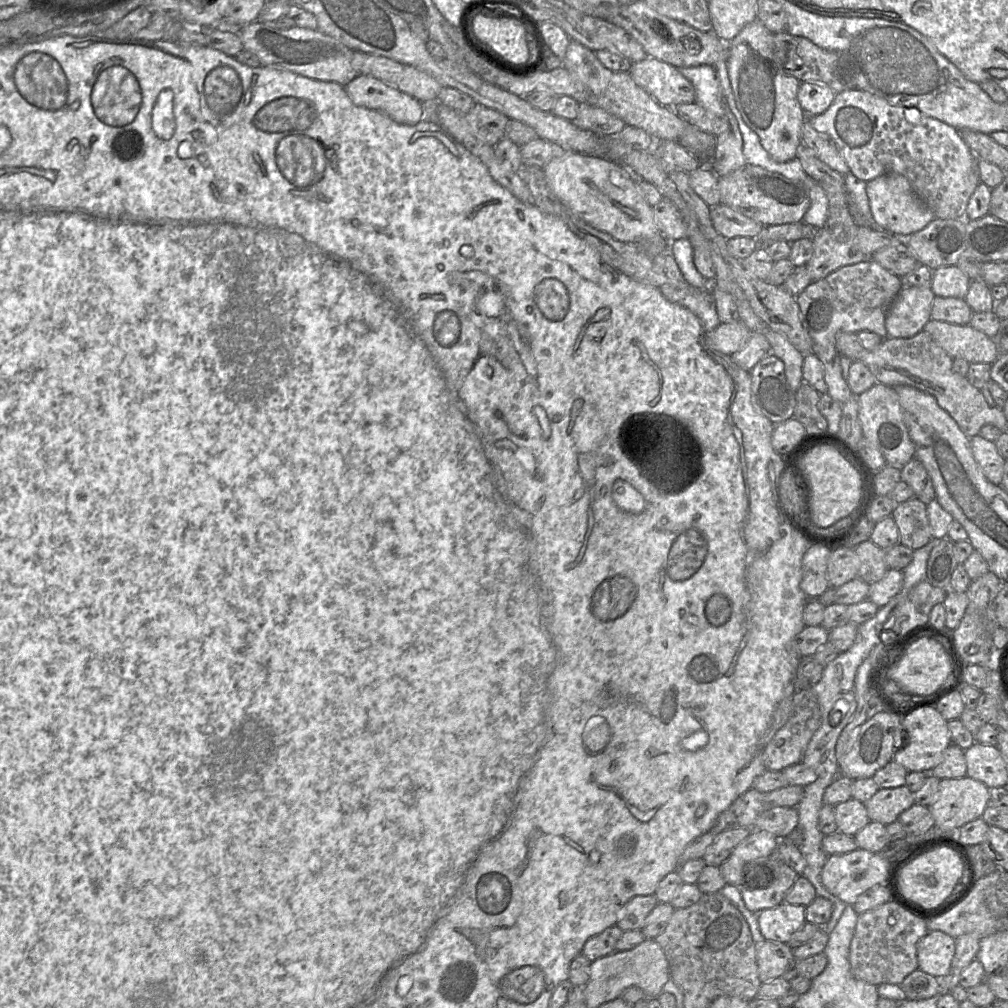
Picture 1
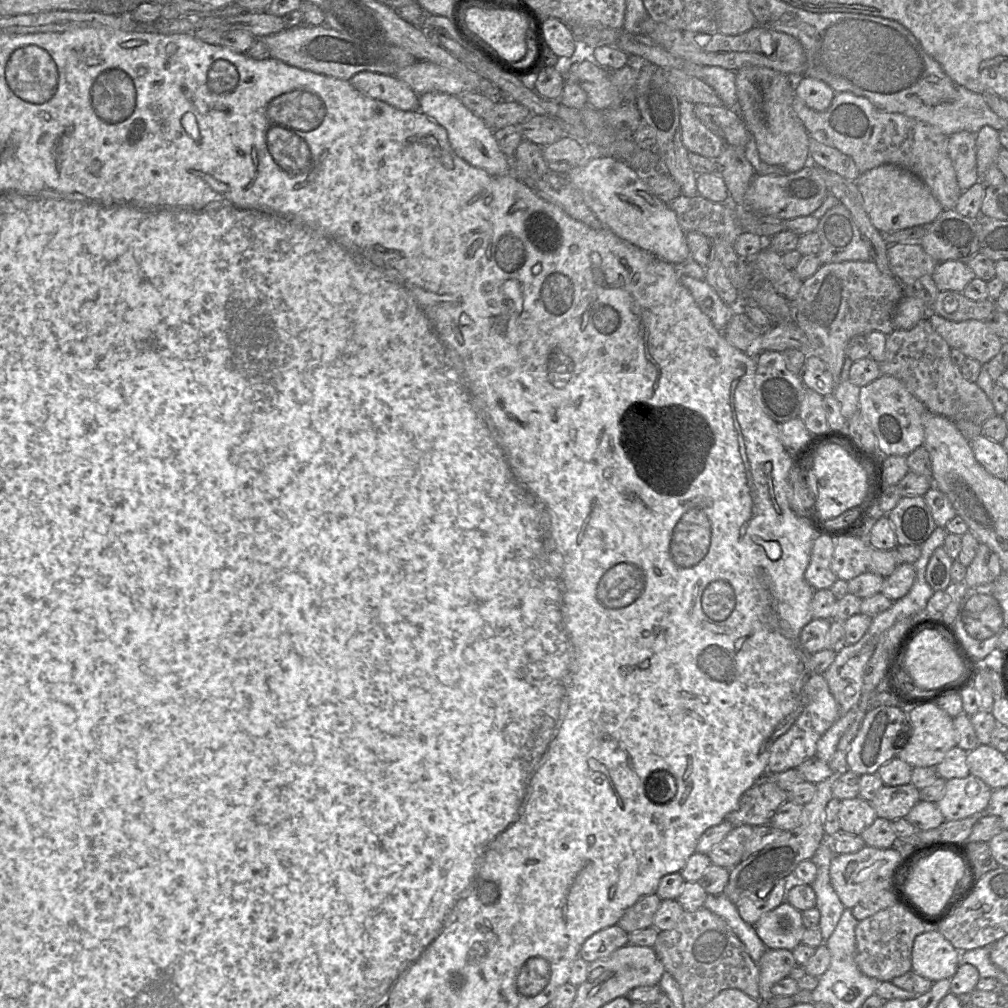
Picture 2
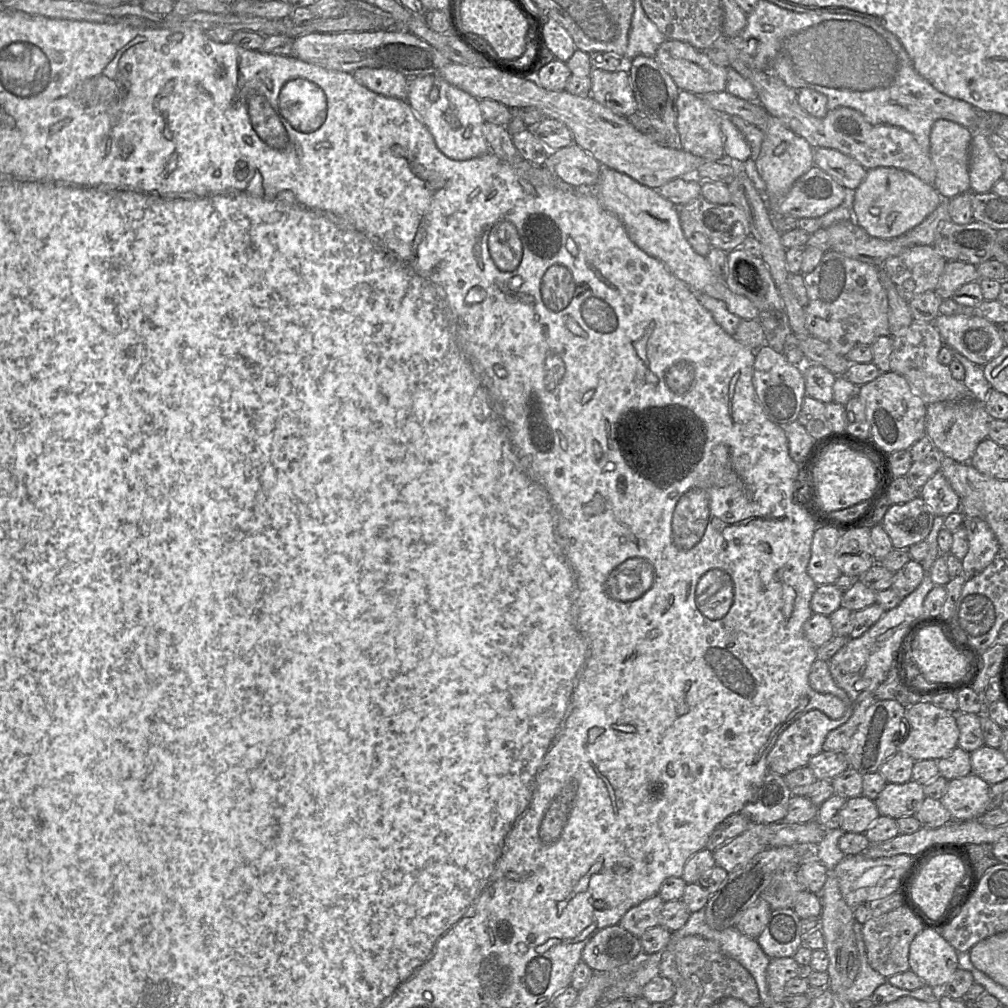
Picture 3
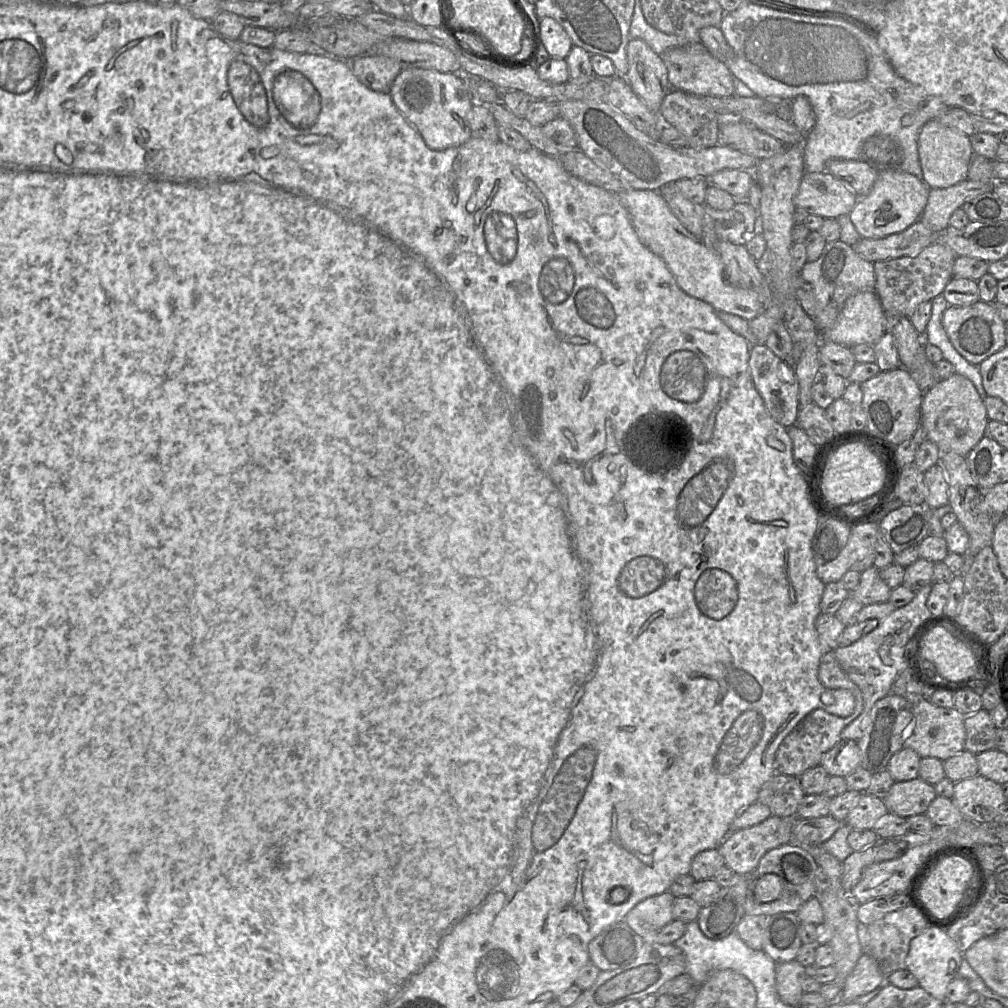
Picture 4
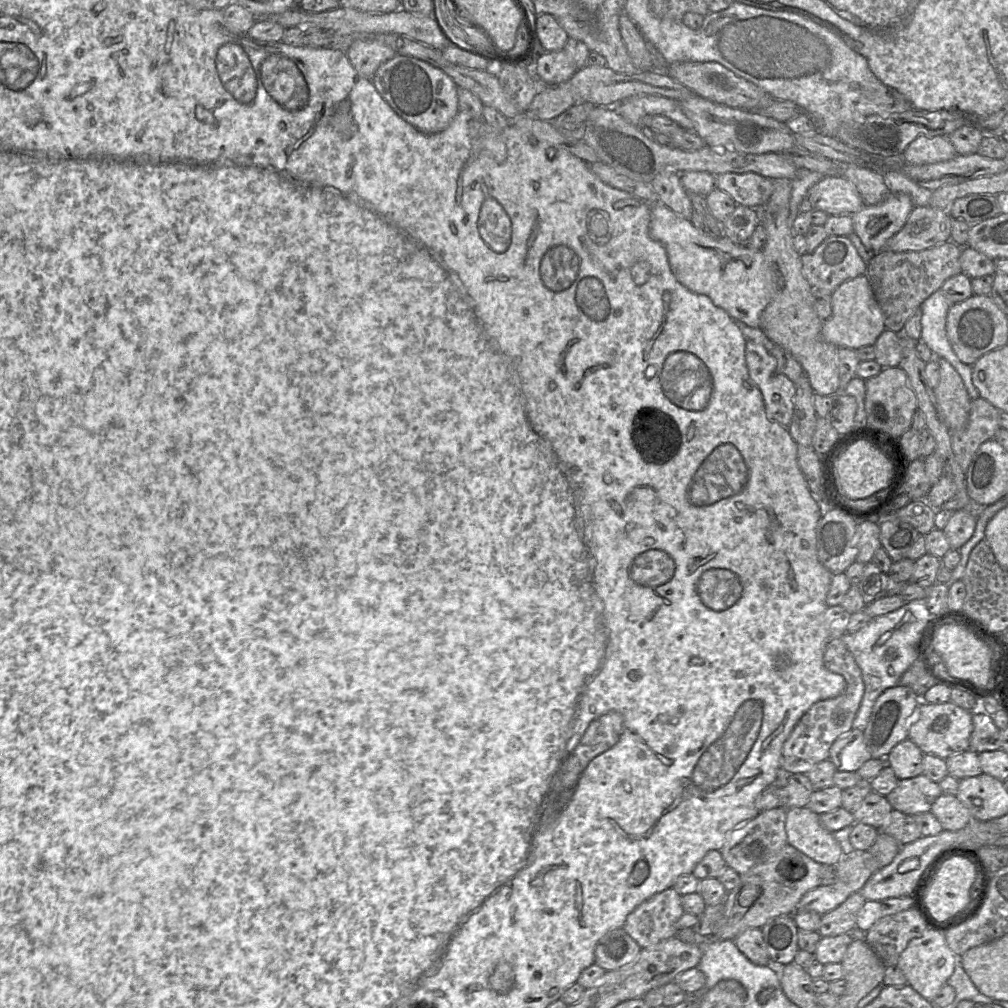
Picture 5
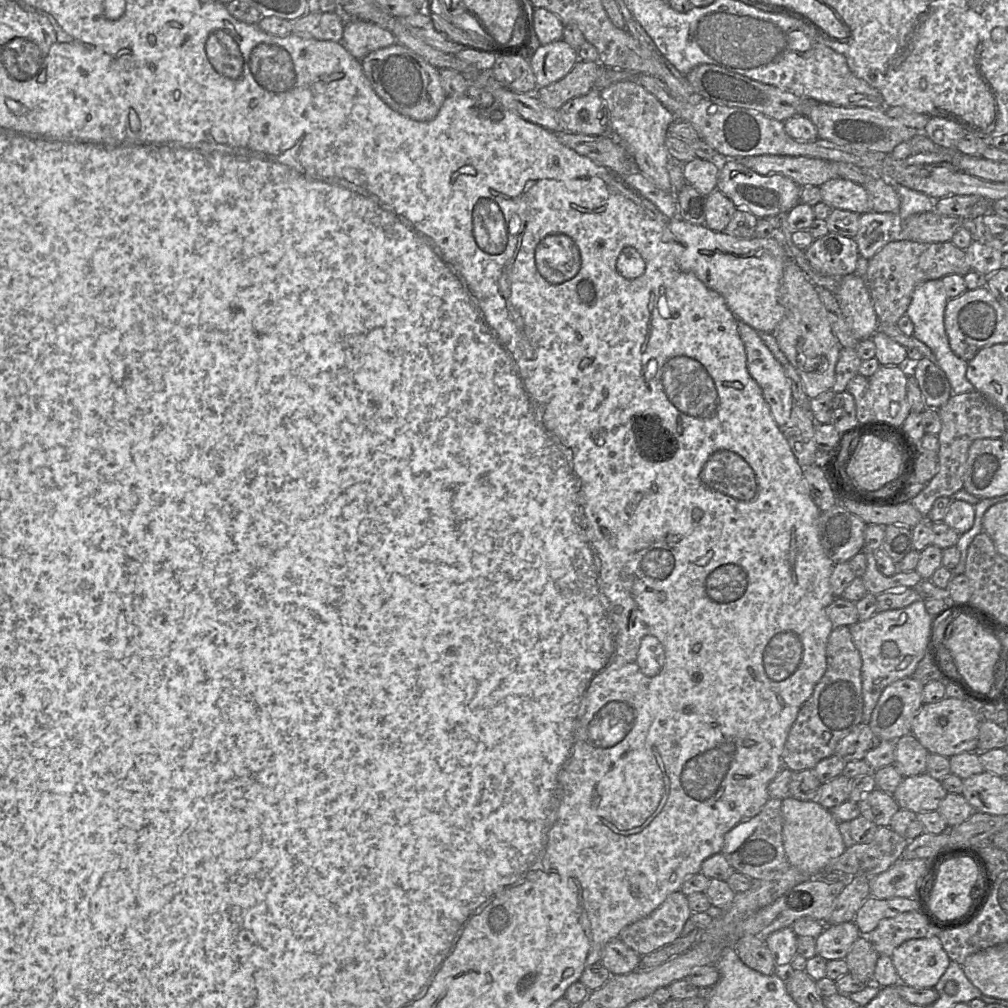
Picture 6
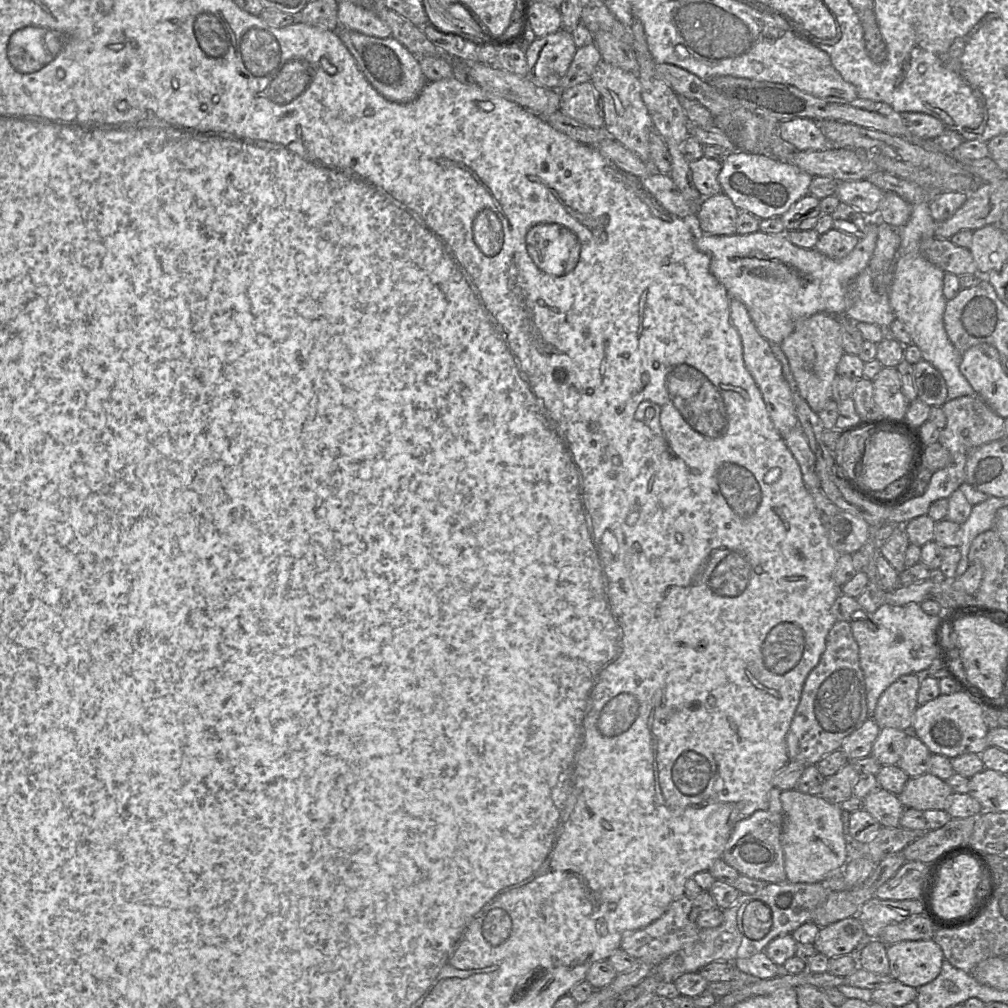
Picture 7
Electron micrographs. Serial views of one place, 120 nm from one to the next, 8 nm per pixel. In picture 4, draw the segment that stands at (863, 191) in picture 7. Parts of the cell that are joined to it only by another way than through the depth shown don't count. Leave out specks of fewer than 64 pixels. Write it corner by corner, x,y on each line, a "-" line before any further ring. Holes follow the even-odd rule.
827,171
805,173
794,197
796,208
824,219
849,215
859,197

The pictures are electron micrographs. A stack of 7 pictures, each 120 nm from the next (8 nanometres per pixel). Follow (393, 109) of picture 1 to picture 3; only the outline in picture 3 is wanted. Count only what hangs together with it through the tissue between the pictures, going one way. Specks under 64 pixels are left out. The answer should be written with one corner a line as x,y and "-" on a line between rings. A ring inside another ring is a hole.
362,67
352,74
358,83
377,94
407,100
409,79
397,71

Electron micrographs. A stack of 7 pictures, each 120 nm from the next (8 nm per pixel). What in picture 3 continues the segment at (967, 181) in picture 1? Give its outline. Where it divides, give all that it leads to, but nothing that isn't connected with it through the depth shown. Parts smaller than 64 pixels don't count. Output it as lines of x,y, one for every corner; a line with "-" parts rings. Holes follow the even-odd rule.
739,59
730,68
751,82
757,93
757,102
769,115
778,118
792,132
804,138
812,148
825,147
840,151
855,159
865,169
895,167
908,171
934,187
936,168
929,152
925,152
915,137
905,129
891,125
872,125
863,115
852,108
838,107
830,110
822,118
807,113
797,101
797,91
787,86
778,77
745,65

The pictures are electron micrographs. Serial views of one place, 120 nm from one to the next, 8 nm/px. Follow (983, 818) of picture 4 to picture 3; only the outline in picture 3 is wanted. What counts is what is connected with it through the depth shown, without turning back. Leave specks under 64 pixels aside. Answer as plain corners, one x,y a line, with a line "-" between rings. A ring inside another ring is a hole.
970,773
947,782
947,789
940,799
953,821
979,819
987,812
990,785

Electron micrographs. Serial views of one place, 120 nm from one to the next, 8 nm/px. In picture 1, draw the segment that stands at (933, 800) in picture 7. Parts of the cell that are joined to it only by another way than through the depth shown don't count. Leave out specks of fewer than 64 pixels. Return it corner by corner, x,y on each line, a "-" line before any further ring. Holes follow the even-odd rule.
906,786
879,788
865,802
871,821
884,825
898,821
899,815
914,804
914,793

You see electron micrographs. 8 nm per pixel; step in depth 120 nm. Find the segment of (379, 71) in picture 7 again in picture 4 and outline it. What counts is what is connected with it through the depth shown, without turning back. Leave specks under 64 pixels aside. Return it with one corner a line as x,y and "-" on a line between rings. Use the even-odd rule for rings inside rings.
403,67
397,77
395,78
389,94
392,98
393,103
401,114
406,118
406,120
418,131
418,133
423,138
425,144
432,150
445,150
450,147
456,147
466,143
469,139
472,138
472,132
469,124
469,113
474,105
474,103
479,103
473,100
469,90
468,85
465,81
465,75
462,73
444,73
432,69
422,69
415,67

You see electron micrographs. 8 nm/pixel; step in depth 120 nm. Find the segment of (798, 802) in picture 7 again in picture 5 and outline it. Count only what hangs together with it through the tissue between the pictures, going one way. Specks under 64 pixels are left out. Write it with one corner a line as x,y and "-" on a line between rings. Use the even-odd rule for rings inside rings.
808,807
787,809
785,830
787,834
787,844
822,865
837,865
844,856
833,833
824,828
820,822
819,815
811,811

